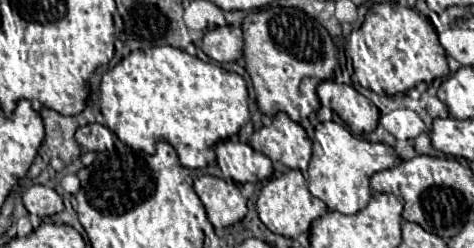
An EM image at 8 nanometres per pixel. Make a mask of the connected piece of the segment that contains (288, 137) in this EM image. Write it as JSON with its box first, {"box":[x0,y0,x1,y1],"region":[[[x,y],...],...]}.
{"box":[249,112,311,172],"region":[[[279,112],[271,126],[263,126],[261,130],[253,132],[249,144],[253,150],[265,154],[273,162],[281,162],[301,172],[307,170],[311,160],[311,140],[307,132],[285,112]]]}

